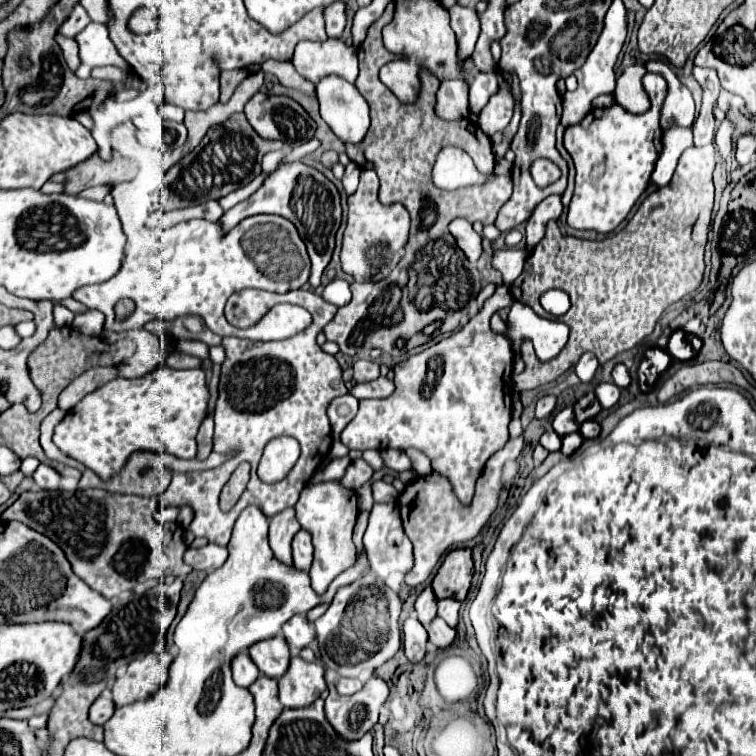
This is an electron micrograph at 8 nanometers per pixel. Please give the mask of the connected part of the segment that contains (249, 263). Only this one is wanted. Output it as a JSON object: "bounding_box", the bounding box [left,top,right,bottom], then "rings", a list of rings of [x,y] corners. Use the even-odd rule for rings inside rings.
{"bounding_box":[73,214,311,336],"rings":[[[273,214],[245,218],[227,234],[217,232],[215,222],[189,220],[169,230],[147,230],[127,248],[121,272],[103,284],[83,286],[73,292],[73,298],[87,308],[105,314],[109,330],[143,328],[153,318],[175,320],[177,316],[201,316],[211,332],[219,336],[237,336],[225,314],[225,302],[233,292],[243,288],[259,288],[269,292],[297,290],[309,282],[311,260],[295,226]],[[123,298],[135,302],[135,310],[125,320],[117,320],[115,304]]]}

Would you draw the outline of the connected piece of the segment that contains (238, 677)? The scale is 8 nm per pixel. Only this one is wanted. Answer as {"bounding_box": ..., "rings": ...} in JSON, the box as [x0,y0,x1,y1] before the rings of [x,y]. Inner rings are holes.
{"bounding_box":[233,652,261,688],"rings":[[[241,652],[237,660],[233,660],[233,678],[239,686],[249,688],[261,672],[253,666],[253,660],[247,656],[247,652]]]}

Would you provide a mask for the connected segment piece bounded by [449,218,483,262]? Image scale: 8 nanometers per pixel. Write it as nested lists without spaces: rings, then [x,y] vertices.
[[[457,218],[457,220],[453,220],[451,224],[449,224],[449,230],[451,230],[451,234],[455,236],[455,240],[457,240],[457,246],[465,252],[465,256],[469,258],[469,262],[477,262],[479,258],[481,258],[481,254],[483,254],[483,246],[481,246],[481,234],[477,234],[475,230],[473,230],[473,226],[471,226],[471,222],[467,222],[467,220],[461,220],[461,218]]]

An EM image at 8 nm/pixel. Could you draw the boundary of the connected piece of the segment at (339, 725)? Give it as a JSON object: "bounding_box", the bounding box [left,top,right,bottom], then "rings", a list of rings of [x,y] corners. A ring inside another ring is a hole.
{"bounding_box":[325,676,389,740],"rings":[[[371,676],[353,696],[339,696],[333,688],[325,700],[327,720],[347,740],[357,740],[369,732],[379,718],[379,708],[389,698],[389,686],[381,676]]]}

